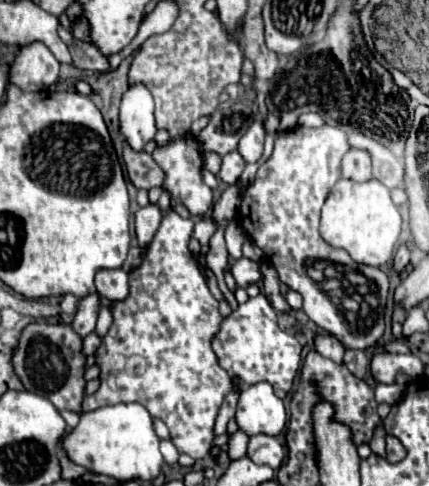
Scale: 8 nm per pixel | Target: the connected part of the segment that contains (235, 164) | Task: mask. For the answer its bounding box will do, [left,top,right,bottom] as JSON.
[220,152,246,184]

